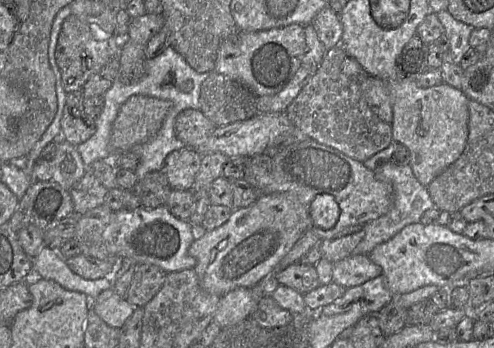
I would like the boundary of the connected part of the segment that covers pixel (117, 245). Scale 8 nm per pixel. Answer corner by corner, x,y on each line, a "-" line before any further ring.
166,205
154,209
141,206
134,210
115,211
104,231
104,240
111,254
132,259
138,264
153,264
170,273
194,269
196,260
189,255
188,249
197,235
188,220
175,217

